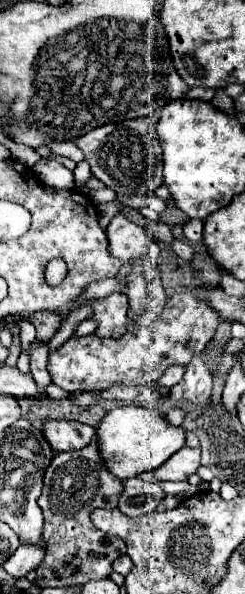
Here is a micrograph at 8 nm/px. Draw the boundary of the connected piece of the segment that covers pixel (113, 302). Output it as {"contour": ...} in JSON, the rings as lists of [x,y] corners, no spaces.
{"contour":[[[111,293],[103,299],[93,299],[93,319],[97,321],[95,335],[119,339],[125,335],[127,325],[127,295]]]}

